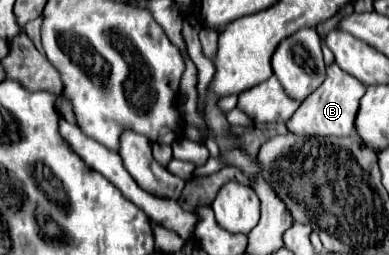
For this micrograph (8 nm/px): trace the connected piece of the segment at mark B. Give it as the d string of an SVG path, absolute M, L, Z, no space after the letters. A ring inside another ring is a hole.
M332 63L326 71L324 83L308 95L308 99L302 101L298 111L292 115L292 119L286 121L286 127L294 135L334 135L334 137L348 137L354 131L356 123L356 111L360 109L360 99L366 93L366 85L342 71L336 63Z

